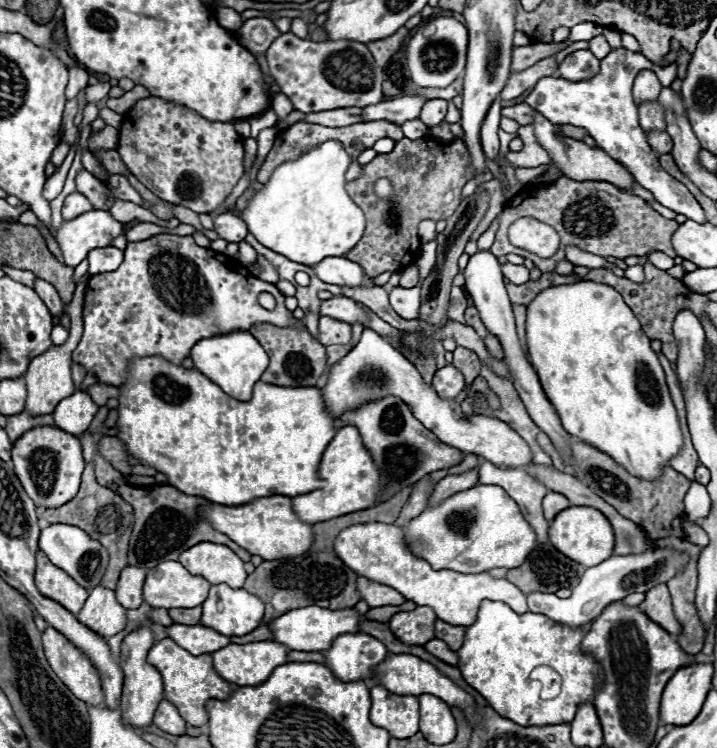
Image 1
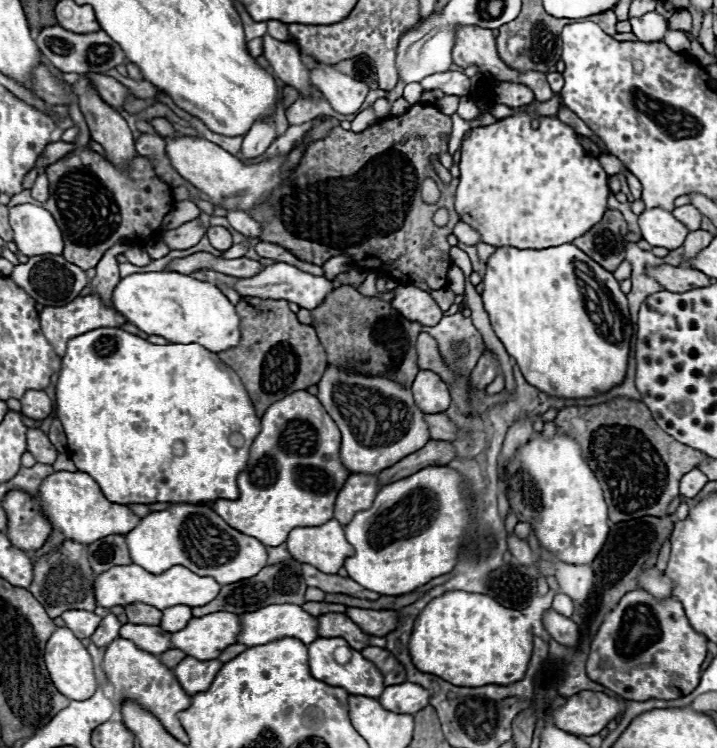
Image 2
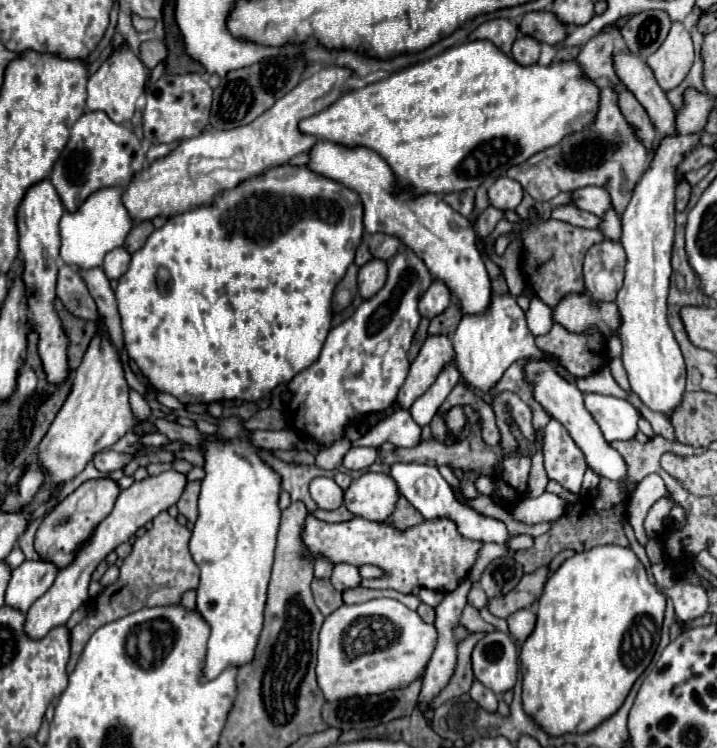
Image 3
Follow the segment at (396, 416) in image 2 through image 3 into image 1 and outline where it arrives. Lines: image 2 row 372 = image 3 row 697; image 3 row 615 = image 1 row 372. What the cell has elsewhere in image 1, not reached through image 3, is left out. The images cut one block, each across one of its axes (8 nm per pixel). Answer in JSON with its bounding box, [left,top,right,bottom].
[322,328,532,468]

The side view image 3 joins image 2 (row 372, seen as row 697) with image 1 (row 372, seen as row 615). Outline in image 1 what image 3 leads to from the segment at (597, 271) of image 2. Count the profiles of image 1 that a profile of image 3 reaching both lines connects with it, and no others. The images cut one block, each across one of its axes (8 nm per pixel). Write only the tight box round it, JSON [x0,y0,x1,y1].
[526,282,684,480]

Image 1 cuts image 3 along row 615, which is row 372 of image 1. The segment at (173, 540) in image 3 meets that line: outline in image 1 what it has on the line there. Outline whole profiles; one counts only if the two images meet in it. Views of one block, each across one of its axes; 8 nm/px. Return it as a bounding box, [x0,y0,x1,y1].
[72,232,300,386]

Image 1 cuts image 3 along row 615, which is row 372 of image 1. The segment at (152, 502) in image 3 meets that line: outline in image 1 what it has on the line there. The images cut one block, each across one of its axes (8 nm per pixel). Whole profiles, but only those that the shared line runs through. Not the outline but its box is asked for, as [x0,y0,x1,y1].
[26,282,86,416]

